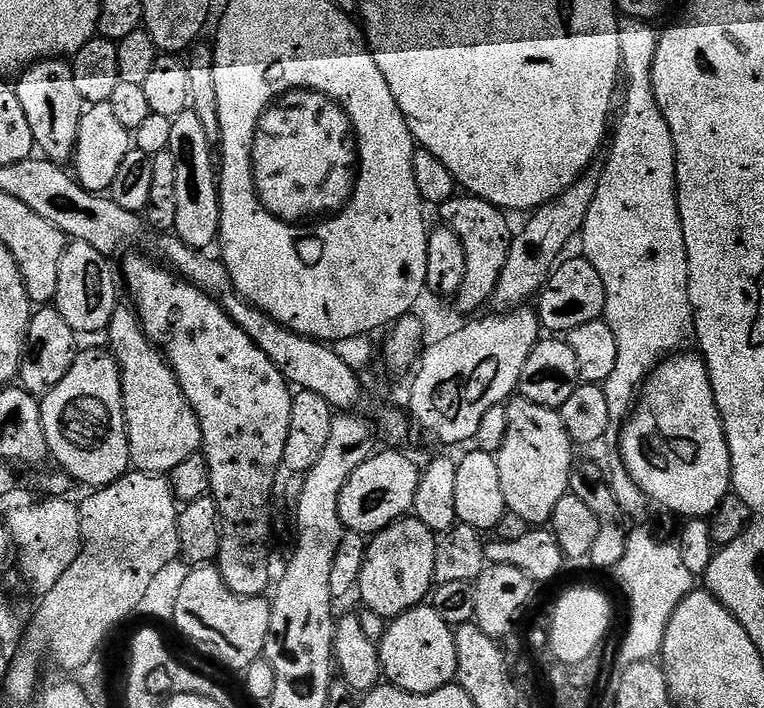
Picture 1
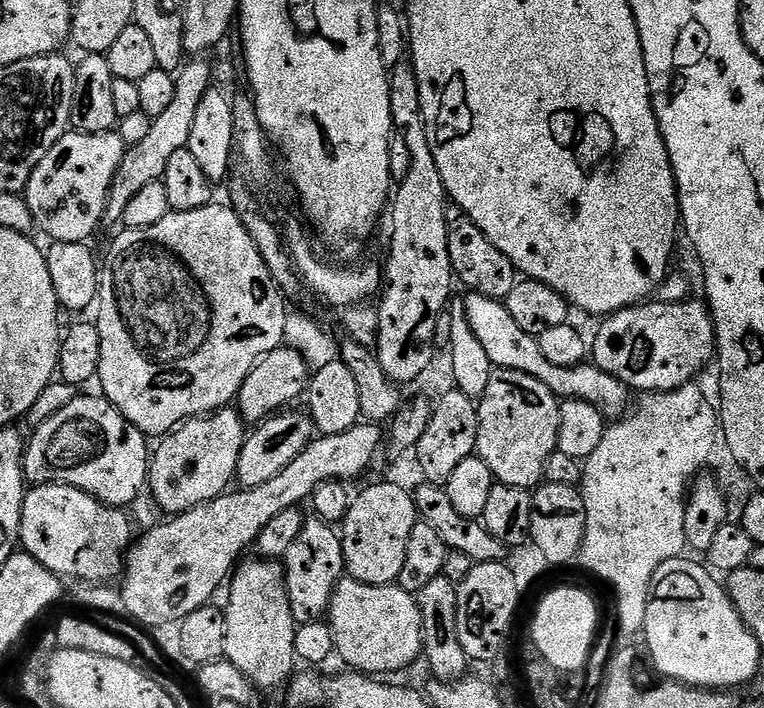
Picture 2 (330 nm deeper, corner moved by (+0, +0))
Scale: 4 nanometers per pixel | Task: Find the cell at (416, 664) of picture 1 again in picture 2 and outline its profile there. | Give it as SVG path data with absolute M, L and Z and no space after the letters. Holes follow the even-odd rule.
M351 578L341 579L326 613L332 627L334 652L360 674L400 672L421 659L424 650L422 614L415 595L396 584L370 586Z

